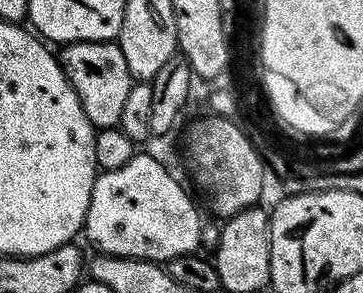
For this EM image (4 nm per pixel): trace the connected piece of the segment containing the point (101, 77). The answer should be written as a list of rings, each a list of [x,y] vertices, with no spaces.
[[[78,40],[75,44],[67,44],[61,49],[60,63],[72,90],[80,98],[80,106],[88,122],[98,130],[117,129],[120,113],[124,111],[124,101],[128,98],[128,90],[132,83],[128,62],[119,44],[108,40]]]

